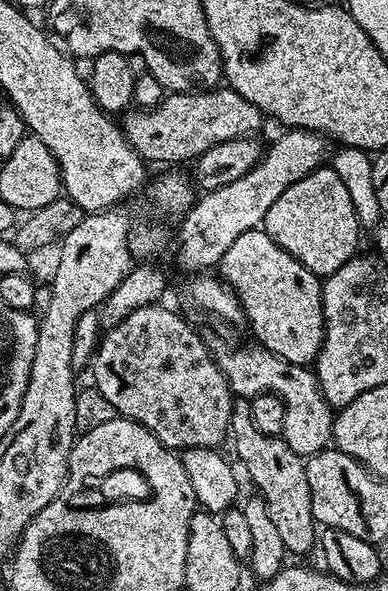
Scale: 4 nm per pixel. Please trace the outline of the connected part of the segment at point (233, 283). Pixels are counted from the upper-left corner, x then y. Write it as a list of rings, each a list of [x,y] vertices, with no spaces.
[[[265,229],[240,233],[216,268],[246,314],[253,338],[272,353],[303,365],[313,364],[324,341],[322,279],[313,275],[292,253],[280,249]]]

